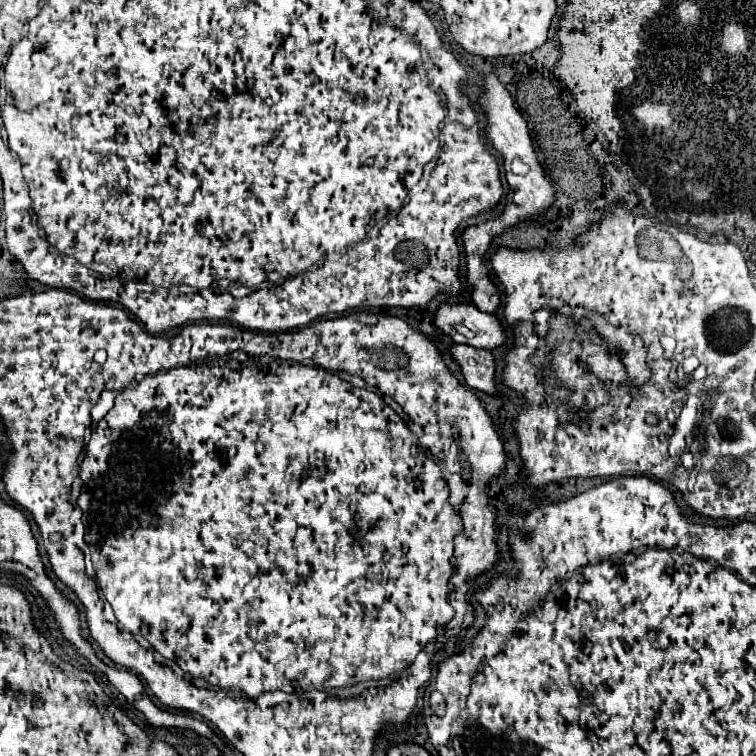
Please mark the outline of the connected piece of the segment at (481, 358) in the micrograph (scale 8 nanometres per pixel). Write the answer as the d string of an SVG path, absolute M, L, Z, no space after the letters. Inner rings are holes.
M454 344L450 350L470 388L482 390L490 396L500 396L500 390L496 388L496 364L490 350L474 350L472 346L462 344Z

